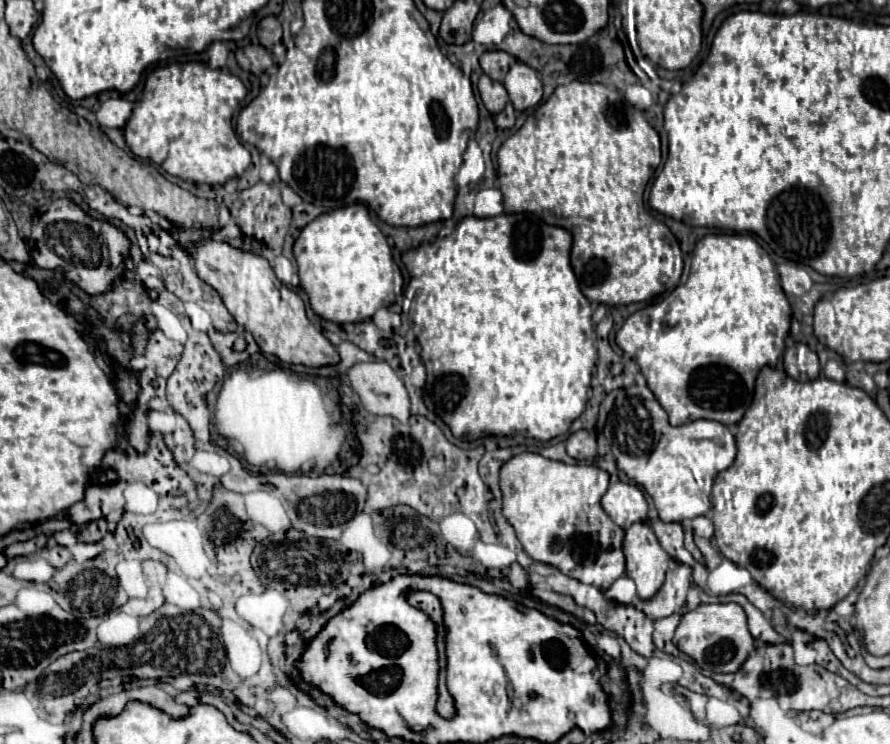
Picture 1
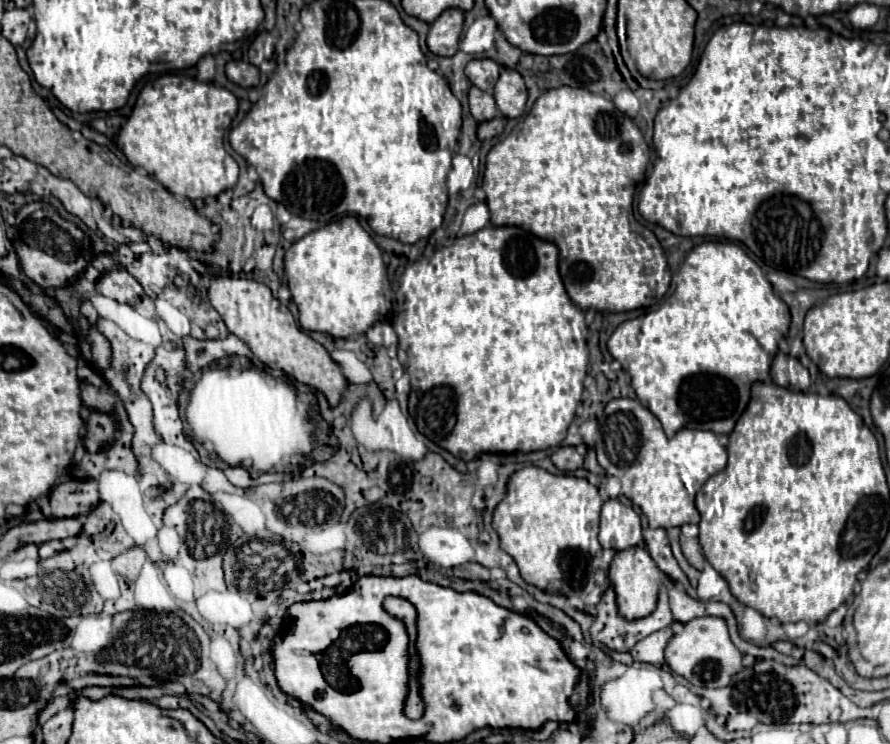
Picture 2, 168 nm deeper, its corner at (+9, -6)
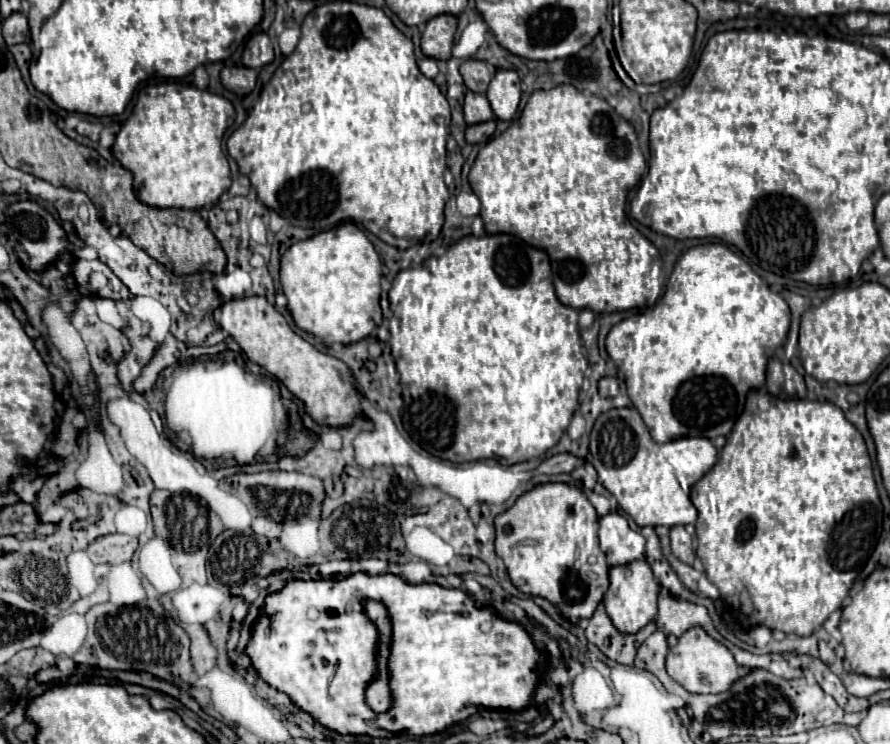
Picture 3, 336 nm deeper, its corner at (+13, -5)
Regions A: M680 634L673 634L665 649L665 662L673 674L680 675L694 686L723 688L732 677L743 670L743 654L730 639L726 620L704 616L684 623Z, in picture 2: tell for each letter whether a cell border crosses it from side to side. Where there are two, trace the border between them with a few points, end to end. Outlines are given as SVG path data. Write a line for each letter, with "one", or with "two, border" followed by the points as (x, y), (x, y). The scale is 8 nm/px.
A: one

